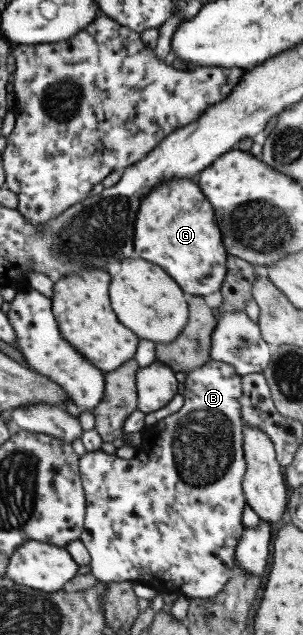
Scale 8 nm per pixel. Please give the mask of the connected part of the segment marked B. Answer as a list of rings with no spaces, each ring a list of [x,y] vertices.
[[[209,360],[203,366],[190,370],[186,373],[185,382],[180,386],[183,396],[183,404],[173,414],[165,416],[157,422],[157,434],[151,436],[151,440],[141,441],[136,446],[135,456],[131,460],[121,460],[114,454],[105,454],[101,449],[94,452],[84,453],[78,460],[78,472],[85,501],[84,521],[80,542],[89,554],[90,574],[97,581],[123,582],[136,581],[137,583],[149,584],[157,593],[165,594],[173,592],[190,598],[211,598],[224,588],[229,580],[232,566],[235,564],[234,551],[241,536],[244,526],[242,525],[242,508],[246,506],[242,494],[241,482],[245,474],[245,459],[243,459],[243,424],[240,418],[239,395],[241,394],[240,376],[233,370],[232,366],[224,362]]]

